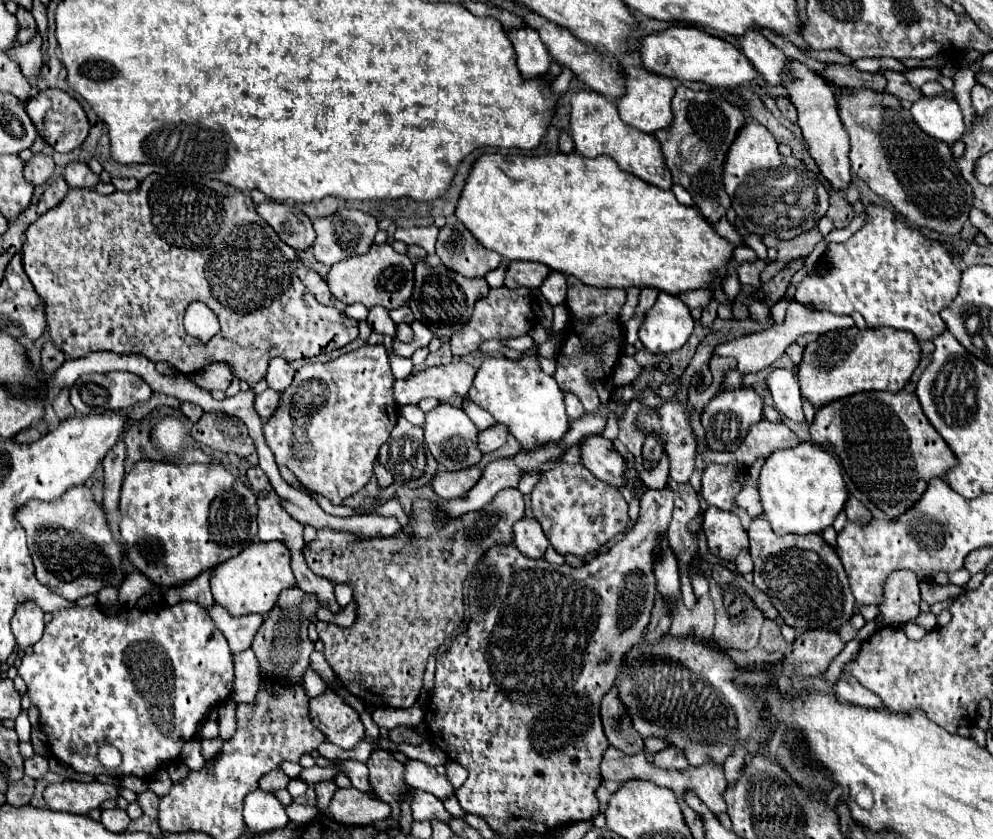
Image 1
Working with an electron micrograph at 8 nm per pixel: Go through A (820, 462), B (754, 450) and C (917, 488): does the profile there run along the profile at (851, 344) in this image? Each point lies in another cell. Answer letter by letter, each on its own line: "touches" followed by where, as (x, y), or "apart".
A: apart
B: apart
C: touches (860, 392)

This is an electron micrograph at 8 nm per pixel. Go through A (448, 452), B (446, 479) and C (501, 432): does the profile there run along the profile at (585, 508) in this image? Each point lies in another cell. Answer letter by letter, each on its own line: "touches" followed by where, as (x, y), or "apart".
A: apart
B: apart
C: apart

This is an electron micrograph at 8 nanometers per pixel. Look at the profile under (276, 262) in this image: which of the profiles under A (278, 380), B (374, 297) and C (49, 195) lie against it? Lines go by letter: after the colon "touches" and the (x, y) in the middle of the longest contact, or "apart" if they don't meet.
A: touches (274, 358)
B: touches (329, 287)
C: touches (56, 204)

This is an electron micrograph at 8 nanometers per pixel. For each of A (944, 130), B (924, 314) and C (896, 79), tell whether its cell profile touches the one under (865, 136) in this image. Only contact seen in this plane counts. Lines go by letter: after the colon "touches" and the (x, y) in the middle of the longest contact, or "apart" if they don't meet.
A: touches (924, 132)
B: touches (901, 217)
C: touches (893, 95)

